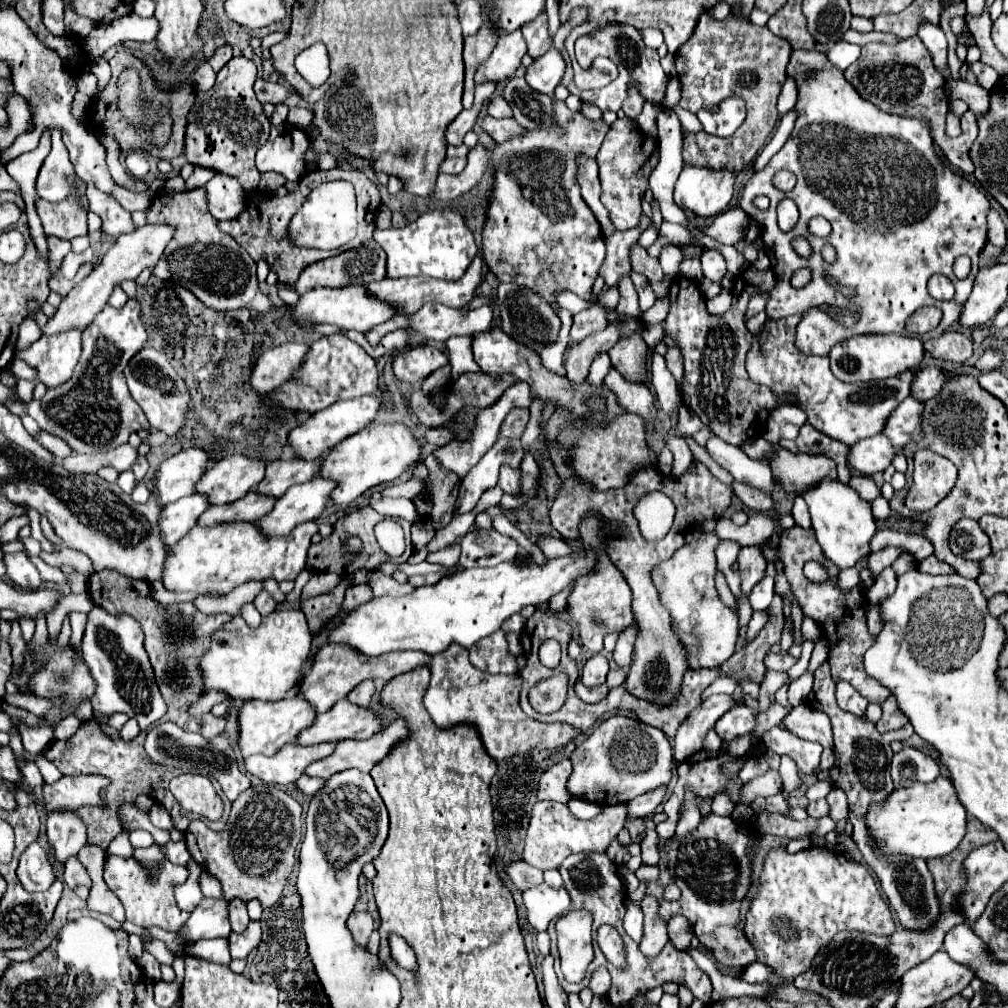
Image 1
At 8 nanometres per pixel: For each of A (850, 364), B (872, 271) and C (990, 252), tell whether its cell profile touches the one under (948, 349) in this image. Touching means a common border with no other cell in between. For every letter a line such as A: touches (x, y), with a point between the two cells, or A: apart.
A: touches (923, 348)
B: touches (937, 336)
C: apart

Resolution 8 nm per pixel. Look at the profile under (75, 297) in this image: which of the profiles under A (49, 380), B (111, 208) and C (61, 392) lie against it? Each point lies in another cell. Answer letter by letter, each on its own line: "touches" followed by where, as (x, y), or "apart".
A: touches (62, 332)
B: touches (125, 234)
C: touches (94, 318)

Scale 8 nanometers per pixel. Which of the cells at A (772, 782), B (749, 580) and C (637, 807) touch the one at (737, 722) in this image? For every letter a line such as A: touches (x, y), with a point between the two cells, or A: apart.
A: apart
B: apart
C: apart

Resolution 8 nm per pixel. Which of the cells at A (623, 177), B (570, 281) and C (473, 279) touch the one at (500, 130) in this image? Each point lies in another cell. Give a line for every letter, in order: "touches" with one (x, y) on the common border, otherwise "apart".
A: apart
B: touches (511, 137)
C: apart

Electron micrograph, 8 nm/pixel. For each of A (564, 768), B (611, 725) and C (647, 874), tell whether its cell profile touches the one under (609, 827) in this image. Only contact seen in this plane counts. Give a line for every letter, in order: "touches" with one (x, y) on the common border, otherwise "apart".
A: touches (553, 800)
B: touches (614, 804)
C: apart

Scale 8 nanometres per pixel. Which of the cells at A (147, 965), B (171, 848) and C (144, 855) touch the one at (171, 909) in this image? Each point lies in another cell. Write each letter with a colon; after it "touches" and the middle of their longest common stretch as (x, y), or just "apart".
A: apart
B: touches (174, 863)
C: touches (145, 862)

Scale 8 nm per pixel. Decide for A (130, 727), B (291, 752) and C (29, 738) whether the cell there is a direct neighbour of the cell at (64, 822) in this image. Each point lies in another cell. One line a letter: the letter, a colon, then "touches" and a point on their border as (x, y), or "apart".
A: apart
B: apart
C: apart

